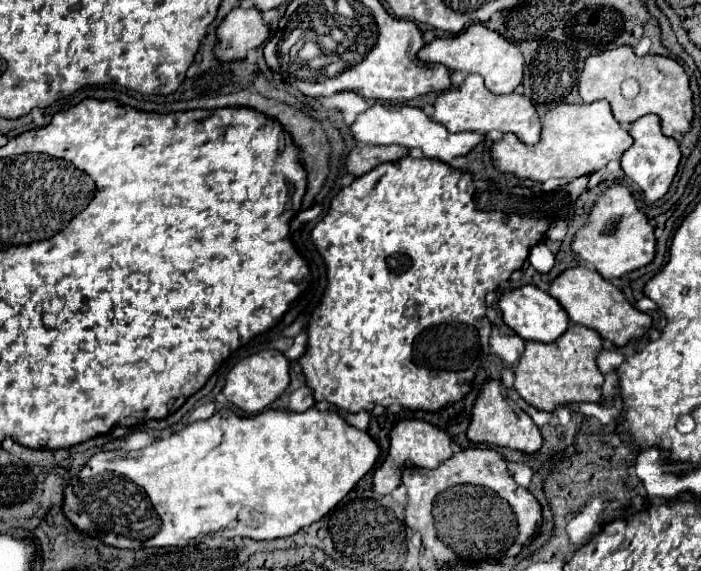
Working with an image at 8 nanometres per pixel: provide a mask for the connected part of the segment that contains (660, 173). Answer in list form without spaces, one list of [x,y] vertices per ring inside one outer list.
[[[655,114],[641,116],[639,120],[635,120],[631,124],[629,134],[633,138],[633,144],[631,144],[631,148],[627,148],[627,152],[623,152],[621,168],[643,190],[645,202],[653,204],[655,200],[665,196],[665,192],[669,190],[669,186],[673,182],[673,176],[677,174],[679,160],[681,160],[679,144],[675,140],[663,136],[661,126],[659,126],[659,118]]]

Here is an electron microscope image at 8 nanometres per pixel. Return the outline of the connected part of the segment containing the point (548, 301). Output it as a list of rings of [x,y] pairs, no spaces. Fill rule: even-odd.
[[[533,284],[521,286],[521,288],[513,288],[509,292],[505,292],[499,298],[499,308],[501,308],[501,316],[503,322],[523,340],[537,340],[537,342],[553,342],[555,338],[559,338],[565,328],[569,326],[569,318],[565,314],[565,310],[559,306],[559,302],[549,296],[547,292],[539,290]]]

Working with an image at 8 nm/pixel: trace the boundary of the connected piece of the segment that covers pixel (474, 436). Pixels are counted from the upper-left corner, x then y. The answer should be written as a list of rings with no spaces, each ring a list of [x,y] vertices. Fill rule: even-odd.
[[[487,380],[471,410],[471,422],[467,428],[467,438],[475,444],[491,444],[501,448],[513,448],[523,452],[537,452],[543,444],[539,428],[533,424],[533,420],[513,402],[507,398],[507,390],[501,384],[501,380]]]

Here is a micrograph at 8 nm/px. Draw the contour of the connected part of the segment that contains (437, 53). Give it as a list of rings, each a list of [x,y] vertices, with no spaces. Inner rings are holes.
[[[475,22],[465,32],[451,36],[451,38],[435,38],[433,42],[425,44],[423,50],[419,50],[421,62],[437,62],[453,70],[463,72],[475,72],[481,74],[485,80],[485,86],[493,94],[509,94],[513,92],[521,80],[523,80],[523,56],[517,46],[501,38],[495,30],[489,30],[487,26]]]

